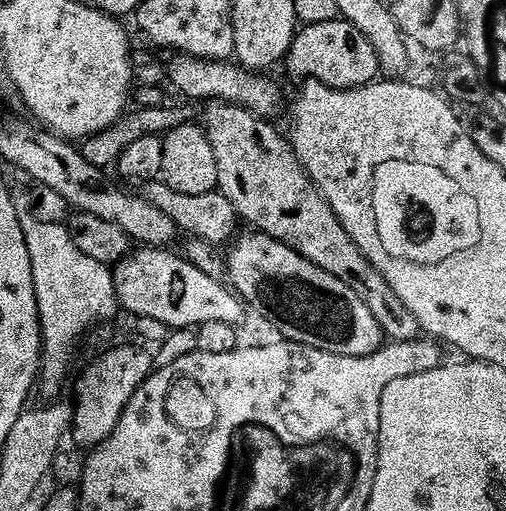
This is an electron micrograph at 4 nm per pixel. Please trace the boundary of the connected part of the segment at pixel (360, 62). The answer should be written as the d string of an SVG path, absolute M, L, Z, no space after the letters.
M344 19L304 26L293 39L288 63L290 71L300 79L321 81L332 89L358 89L361 85L370 85L382 72L381 56L371 39Z

